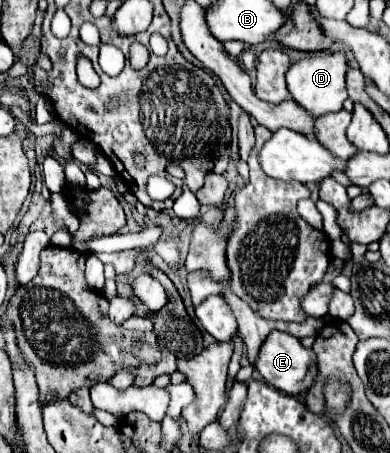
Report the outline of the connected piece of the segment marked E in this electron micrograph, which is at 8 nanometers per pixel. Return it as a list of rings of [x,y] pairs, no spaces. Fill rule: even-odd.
[[[279,330],[271,332],[271,336],[263,342],[263,348],[259,350],[259,356],[255,360],[255,370],[267,380],[267,384],[293,396],[307,392],[307,388],[313,384],[313,378],[317,376],[313,350],[303,348],[297,338],[291,338],[291,334]]]

